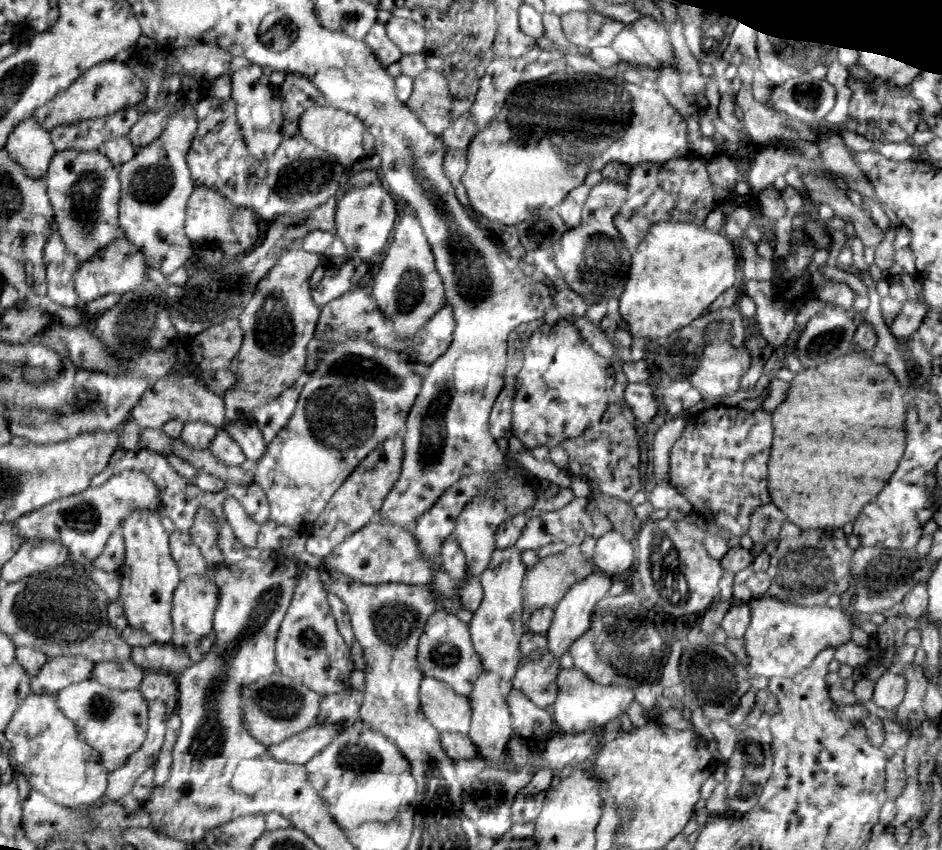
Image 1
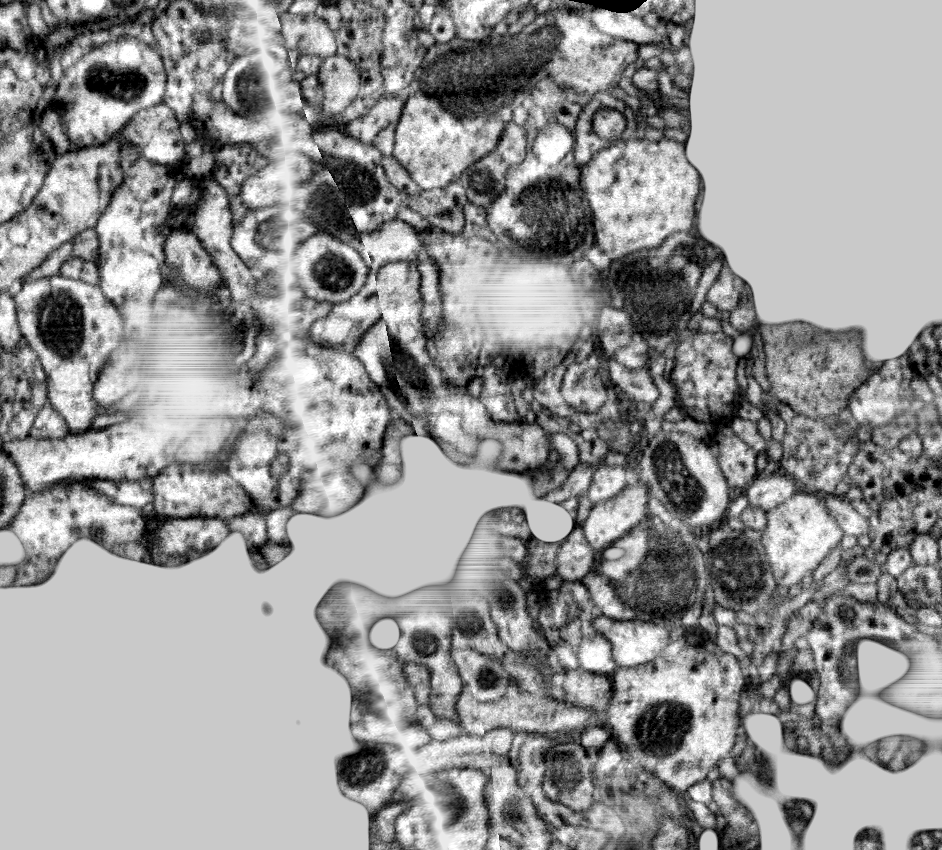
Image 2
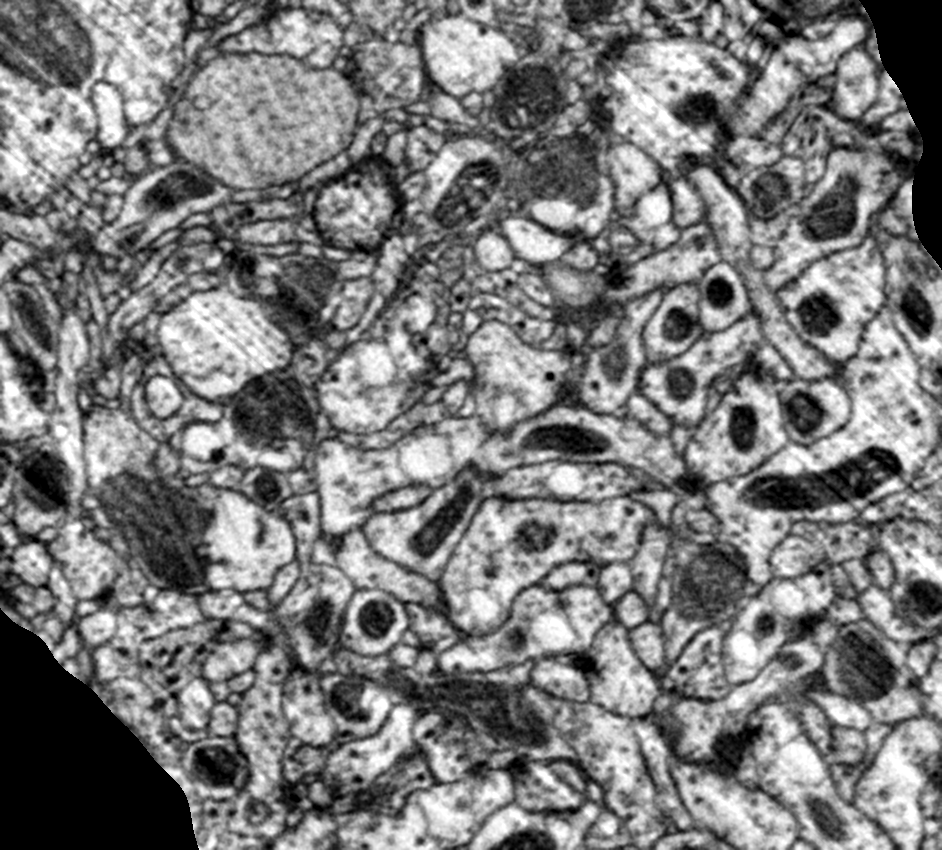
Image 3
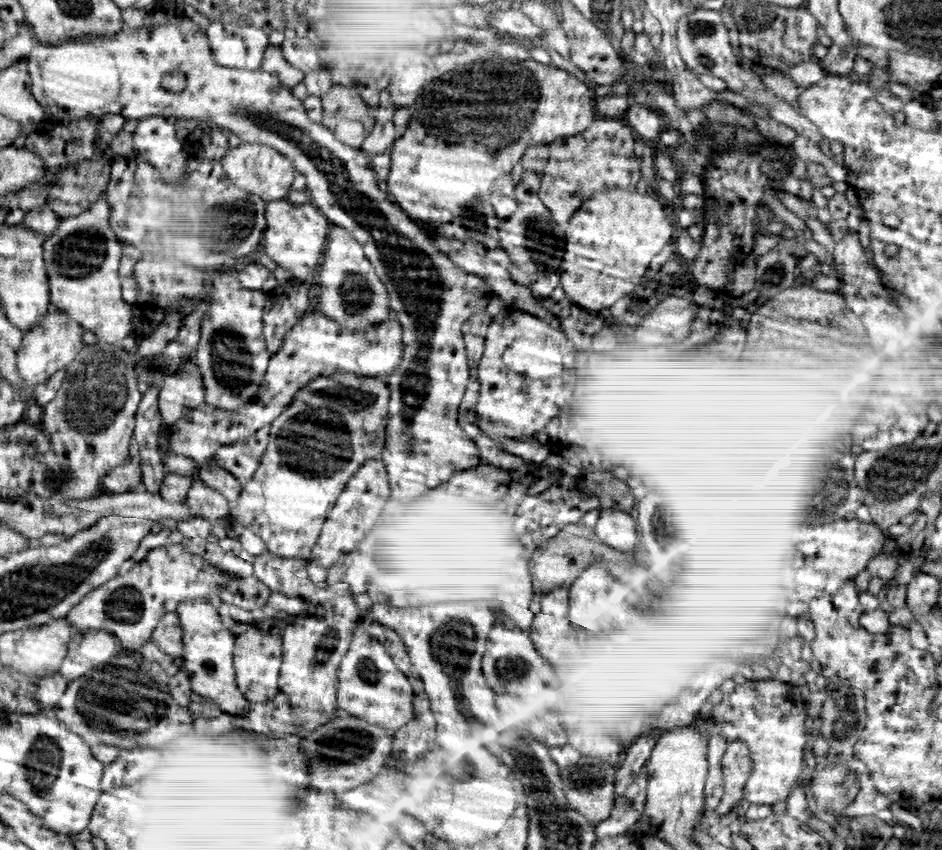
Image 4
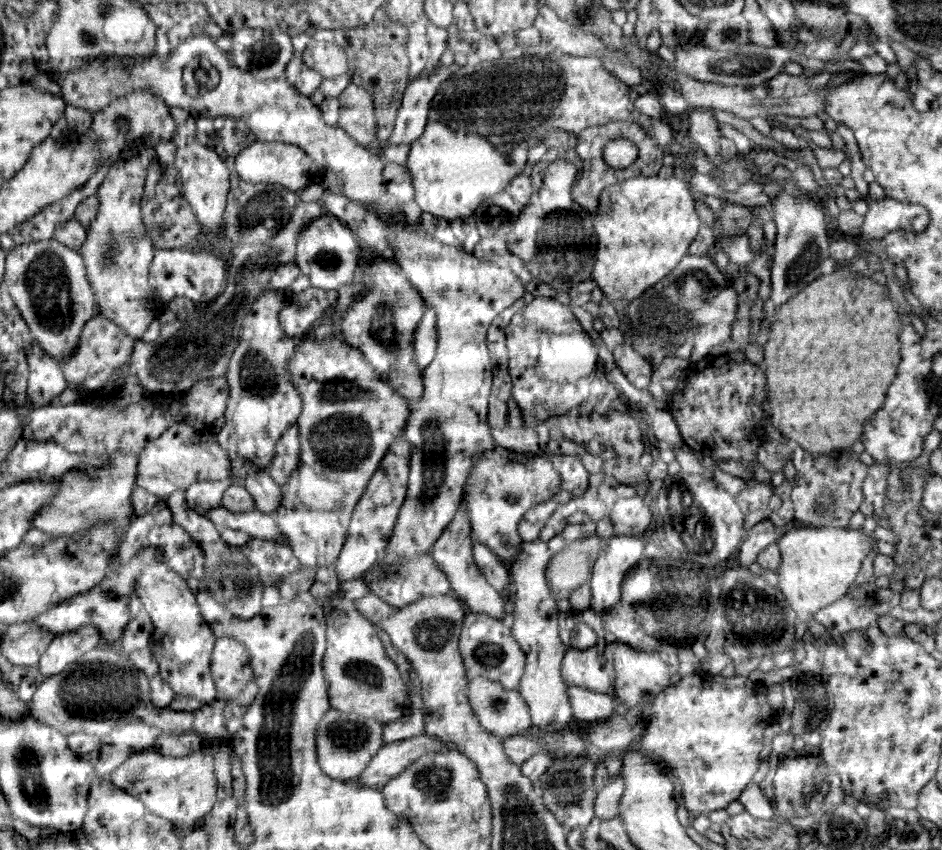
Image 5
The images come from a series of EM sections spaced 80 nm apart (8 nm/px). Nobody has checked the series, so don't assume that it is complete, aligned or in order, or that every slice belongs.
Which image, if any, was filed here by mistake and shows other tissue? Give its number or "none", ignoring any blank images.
none

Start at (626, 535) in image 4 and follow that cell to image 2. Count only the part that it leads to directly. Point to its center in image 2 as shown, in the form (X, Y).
(609, 481)

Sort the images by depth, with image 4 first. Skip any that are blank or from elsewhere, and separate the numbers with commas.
4, 1, 5, 3, 2

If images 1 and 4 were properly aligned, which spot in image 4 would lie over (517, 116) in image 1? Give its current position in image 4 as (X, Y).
(426, 114)

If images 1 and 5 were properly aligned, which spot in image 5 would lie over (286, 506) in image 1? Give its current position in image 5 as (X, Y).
(306, 542)

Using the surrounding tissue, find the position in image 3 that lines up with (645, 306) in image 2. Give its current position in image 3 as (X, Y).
(315, 294)

